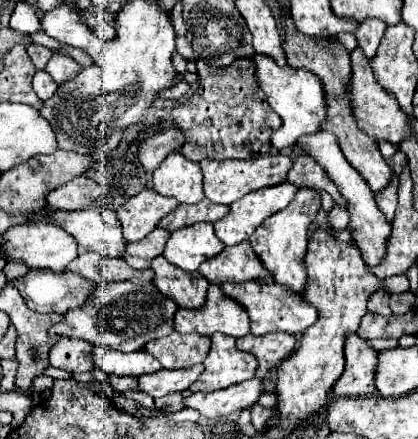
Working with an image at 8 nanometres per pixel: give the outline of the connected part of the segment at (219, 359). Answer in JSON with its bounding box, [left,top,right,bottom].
[190,334,258,392]

